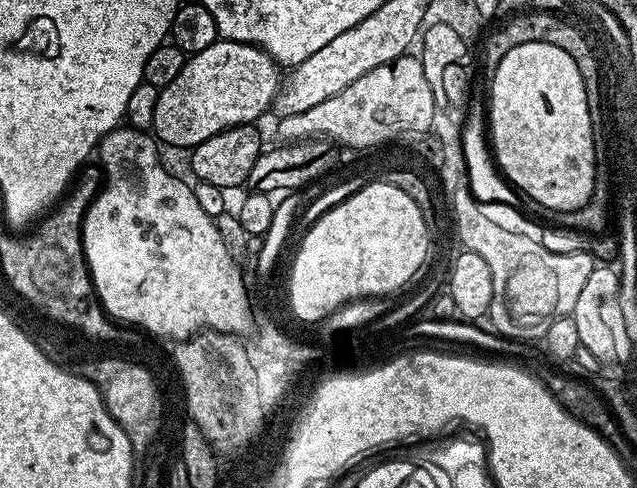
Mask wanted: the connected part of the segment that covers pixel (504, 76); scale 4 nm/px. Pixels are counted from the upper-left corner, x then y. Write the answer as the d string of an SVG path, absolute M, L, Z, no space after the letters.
M525 38L521 43L518 41L512 43L512 48L510 53L506 53L506 57L502 57L502 61L496 66L496 68L491 72L492 83L490 82L490 94L487 98L487 121L488 129L490 132L490 146L494 152L494 158L498 164L499 170L502 172L505 179L516 188L517 191L525 191L528 195L529 200L533 204L540 203L541 208L549 207L554 210L574 210L578 209L580 206L586 205L591 199L592 190L595 187L595 175L596 175L596 159L595 159L595 147L594 141L592 140L592 131L585 129L586 131L580 131L580 119L582 123L582 113L587 112L587 97L586 97L586 87L583 85L582 73L578 73L578 65L574 65L574 57L570 57L570 53L566 53L566 49L558 49L558 45L546 45L546 41L530 41Z

